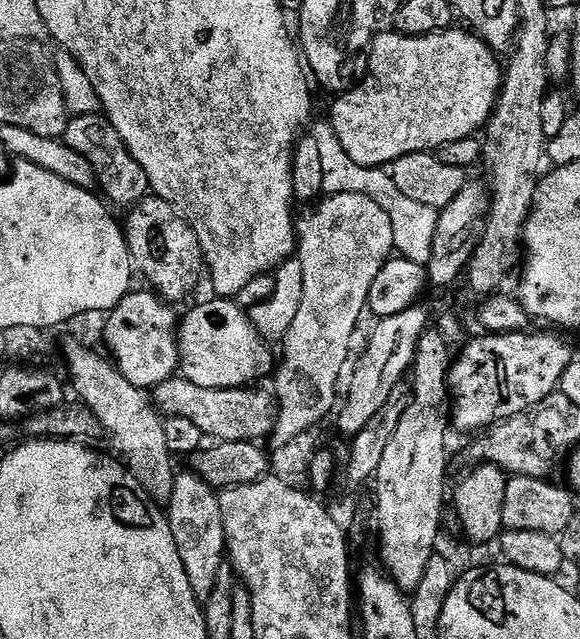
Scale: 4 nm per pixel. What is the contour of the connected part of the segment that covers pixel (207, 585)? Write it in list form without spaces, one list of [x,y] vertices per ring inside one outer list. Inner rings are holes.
[[[190,469],[180,470],[175,476],[173,497],[171,502],[166,504],[165,514],[171,526],[173,541],[177,541],[177,553],[181,553],[181,565],[185,565],[185,573],[193,585],[195,594],[205,597],[215,589],[215,574],[225,565],[225,552],[227,550],[227,534],[221,517],[221,505],[216,488],[208,485],[194,471]]]

